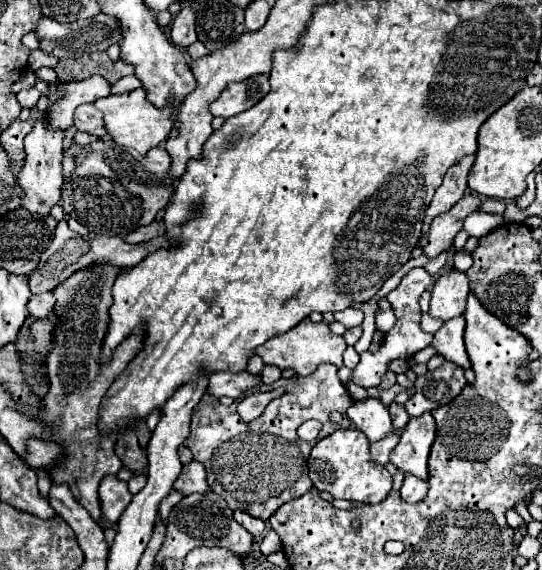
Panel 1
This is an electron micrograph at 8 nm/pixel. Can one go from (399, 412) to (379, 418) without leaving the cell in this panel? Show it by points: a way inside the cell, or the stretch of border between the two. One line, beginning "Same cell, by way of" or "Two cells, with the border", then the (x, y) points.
Two cells, with the border (388, 408), (392, 419), (392, 424), (393, 427), (396, 429), (396, 432)

